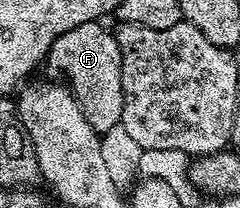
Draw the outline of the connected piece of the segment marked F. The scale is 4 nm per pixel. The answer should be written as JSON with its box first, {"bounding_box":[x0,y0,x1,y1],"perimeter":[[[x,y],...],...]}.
{"bounding_box":[46,21,124,133],"perimeter":[[[97,21],[78,25],[78,29],[62,33],[62,37],[53,41],[46,56],[46,63],[65,75],[63,78],[70,84],[86,121],[90,121],[97,133],[103,133],[120,123],[124,100],[122,49],[118,49],[115,34],[111,30],[107,31],[104,25],[103,22]]]}

